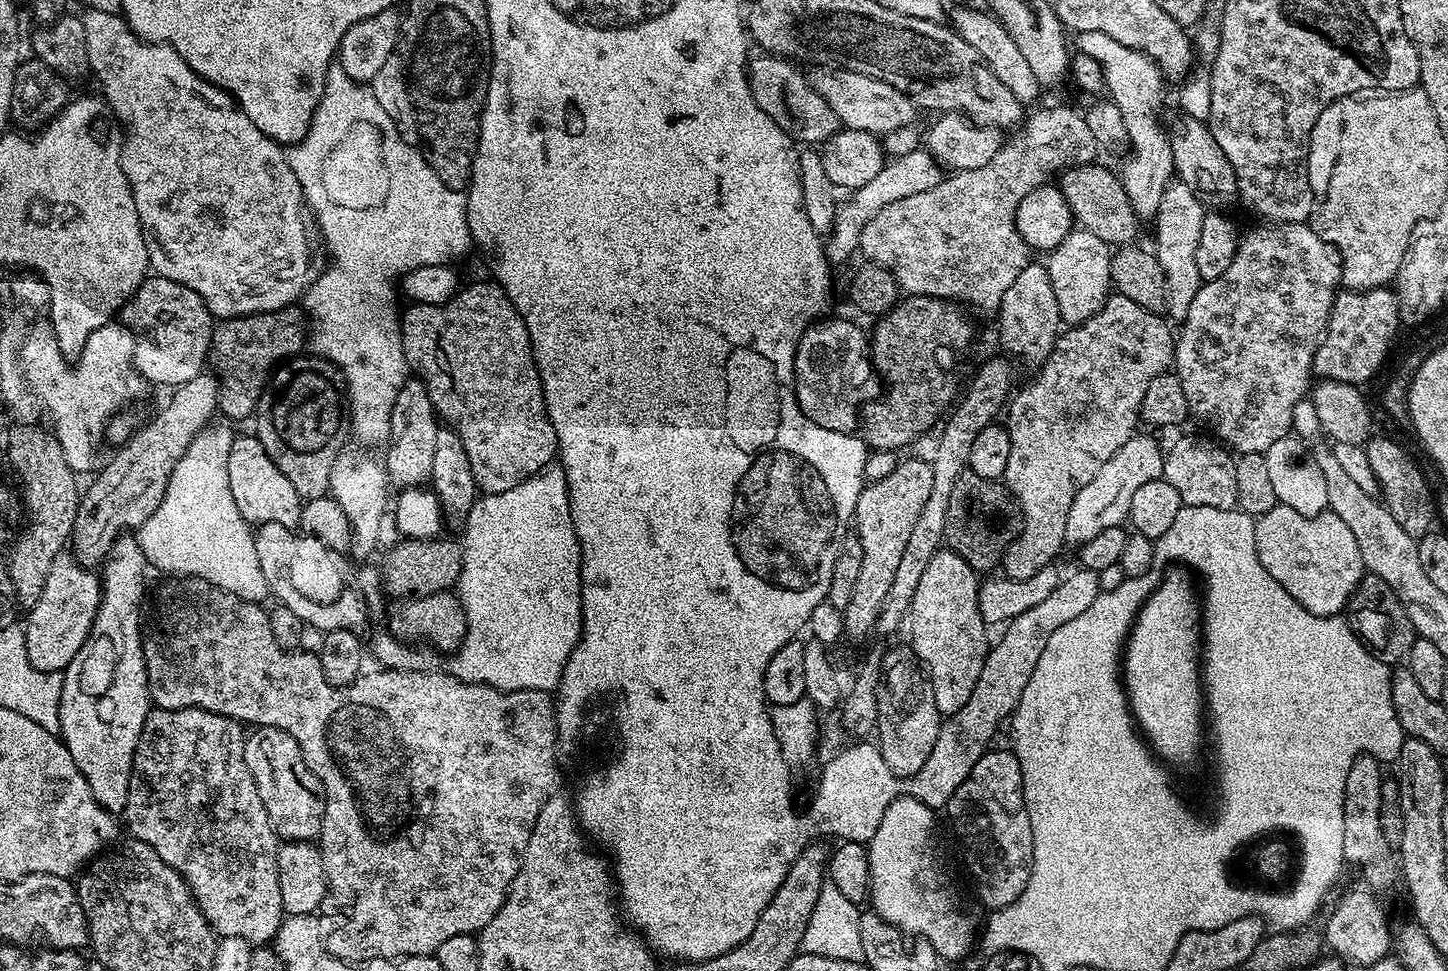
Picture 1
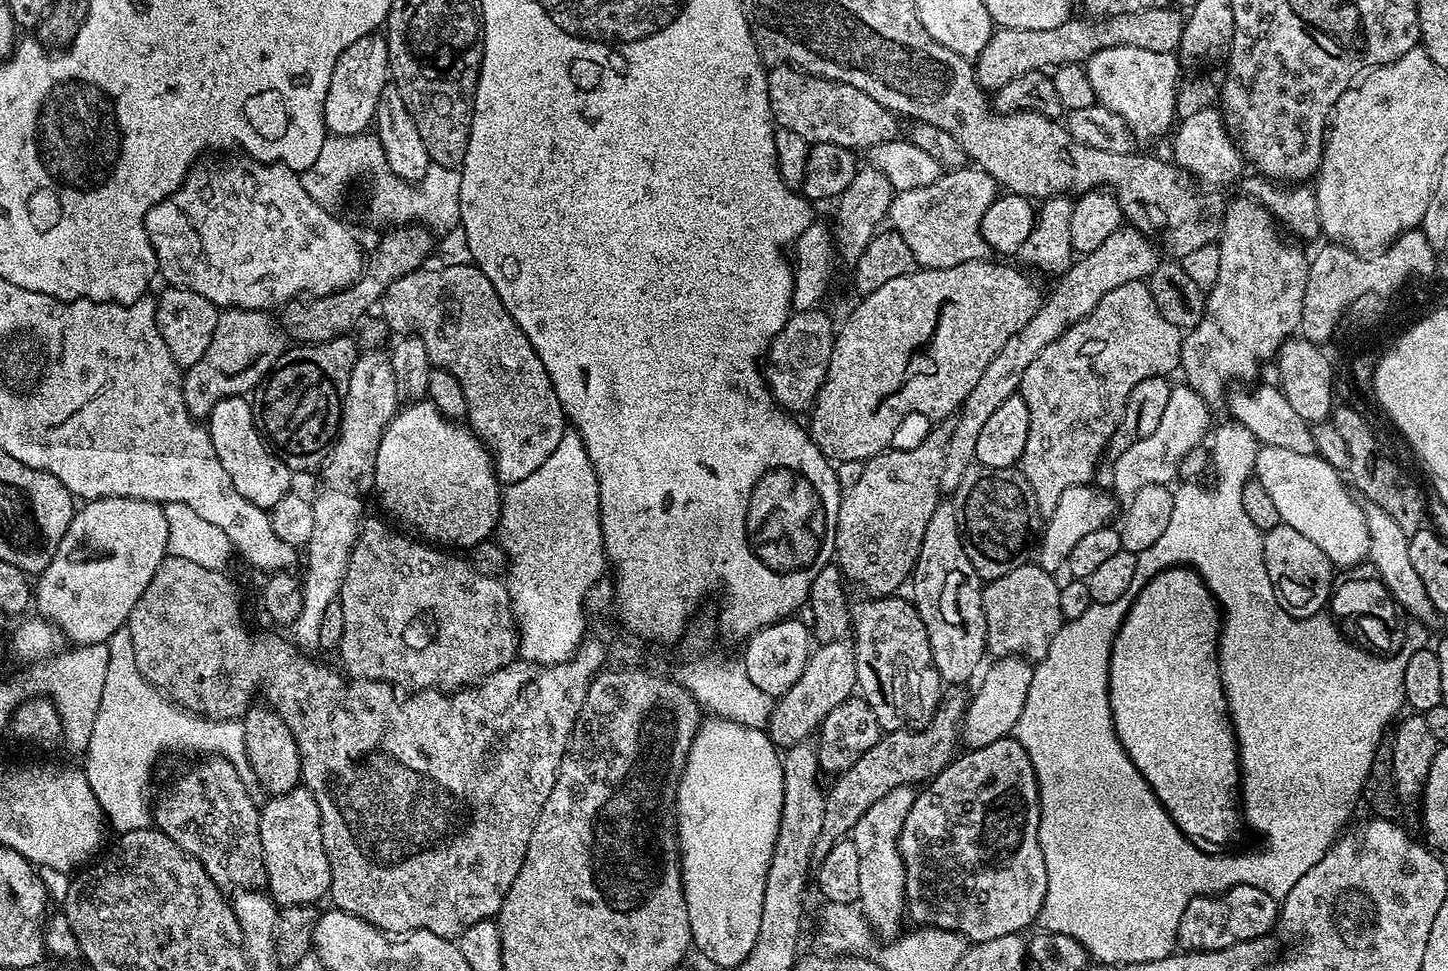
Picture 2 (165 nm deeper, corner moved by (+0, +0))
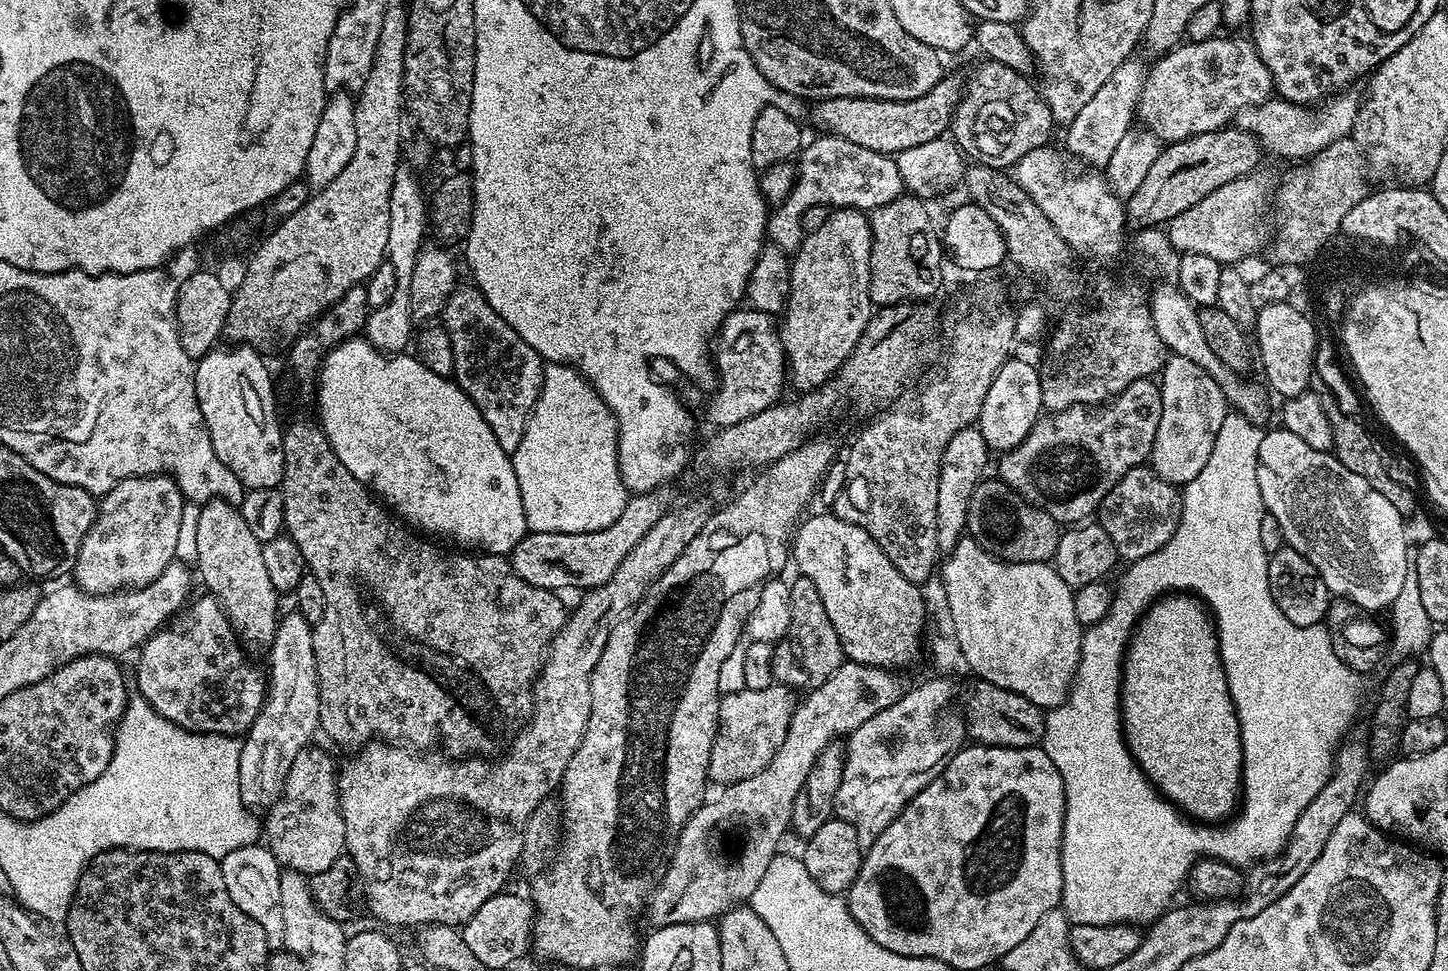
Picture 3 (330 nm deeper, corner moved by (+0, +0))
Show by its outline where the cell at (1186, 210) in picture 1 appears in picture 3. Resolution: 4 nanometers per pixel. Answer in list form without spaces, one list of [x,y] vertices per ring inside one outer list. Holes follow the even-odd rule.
[[[1340,90],[1329,95],[1319,106],[1292,104],[1289,100],[1279,98],[1269,98],[1261,104],[1248,104],[1238,110],[1234,124],[1242,131],[1254,134],[1267,155],[1269,152],[1272,156],[1292,160],[1288,162],[1303,162],[1326,150],[1330,142],[1338,142],[1344,136],[1352,135],[1361,97],[1348,91],[1352,90]]]

